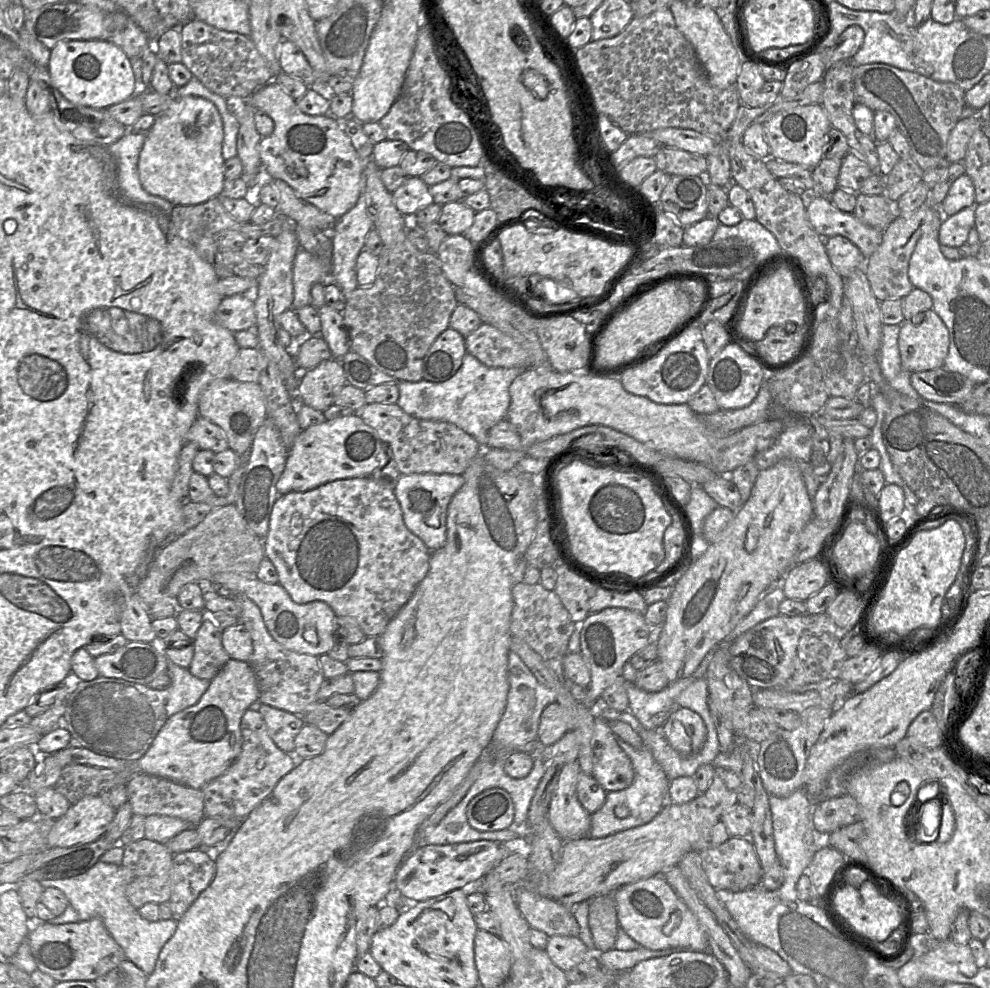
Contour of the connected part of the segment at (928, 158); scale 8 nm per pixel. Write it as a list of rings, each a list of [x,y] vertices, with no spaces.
[[[884,63],[854,66],[853,81],[855,104],[863,104],[873,112],[891,113],[896,128],[909,144],[910,157],[923,171],[946,158],[950,132],[966,106],[965,91],[962,88],[951,82],[934,81]]]

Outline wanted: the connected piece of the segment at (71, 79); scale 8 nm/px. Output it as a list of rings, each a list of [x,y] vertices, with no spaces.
[[[108,40],[60,41],[50,50],[47,69],[61,95],[77,105],[107,109],[138,95],[130,59]]]

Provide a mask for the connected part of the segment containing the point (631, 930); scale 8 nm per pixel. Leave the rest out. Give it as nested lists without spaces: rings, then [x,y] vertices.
[[[661,875],[624,885],[614,892],[613,899],[620,928],[640,946],[651,950],[708,951],[698,920]]]

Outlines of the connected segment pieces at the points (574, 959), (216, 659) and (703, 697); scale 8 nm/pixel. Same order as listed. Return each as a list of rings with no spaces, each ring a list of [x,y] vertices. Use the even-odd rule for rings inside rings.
[[[551,936],[545,949],[551,961],[564,972],[572,969],[592,953],[579,937]]]
[[[206,615],[193,639],[194,654],[188,668],[193,676],[211,681],[230,660],[221,637],[222,630],[210,615]]]
[[[627,661],[620,674],[625,681],[624,686],[628,696],[628,710],[617,711],[609,706],[599,704],[594,711],[607,721],[619,720],[627,723],[641,737],[643,746],[635,748],[620,737],[615,735],[619,747],[625,752],[634,768],[634,780],[632,784],[619,791],[606,793],[603,806],[591,815],[589,838],[603,838],[630,828],[643,826],[654,819],[668,802],[668,788],[670,781],[679,777],[694,777],[698,768],[704,764],[712,764],[716,756],[721,752],[717,730],[709,710],[709,691],[705,676],[699,679],[693,677],[679,679],[668,684],[659,692],[647,692],[637,687],[633,682],[637,676],[637,670]],[[688,708],[698,713],[707,728],[707,737],[702,749],[696,754],[682,756],[677,752],[661,732],[661,727],[667,721],[674,709]],[[619,805],[628,809],[628,815],[619,817],[615,810]]]

